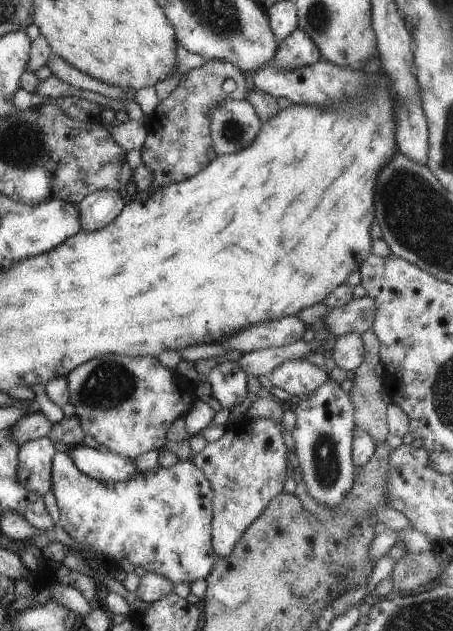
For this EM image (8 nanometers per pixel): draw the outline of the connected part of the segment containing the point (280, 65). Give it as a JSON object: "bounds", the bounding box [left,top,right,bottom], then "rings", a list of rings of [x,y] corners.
{"bounds":[275,28,319,69],"rings":[[[297,28],[291,35],[279,42],[275,50],[275,69],[299,69],[319,61],[319,47]]]}

